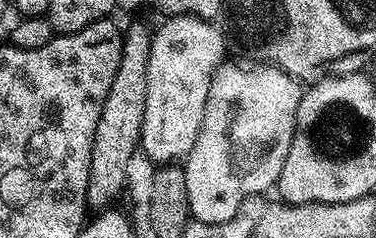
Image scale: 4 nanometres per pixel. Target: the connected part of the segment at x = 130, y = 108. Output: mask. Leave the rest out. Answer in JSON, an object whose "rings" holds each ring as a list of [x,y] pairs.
{"rings":[[[132,23],[123,32],[124,44],[122,45],[122,61],[118,61],[118,73],[114,73],[114,85],[110,85],[110,93],[106,93],[106,101],[102,105],[102,117],[98,117],[98,129],[94,129],[94,141],[92,142],[92,156],[90,157],[90,181],[88,182],[88,206],[92,209],[104,209],[107,208],[120,193],[120,190],[124,187],[124,182],[128,179],[128,170],[132,167],[132,158],[135,157],[136,151],[141,150],[140,138],[142,137],[142,121],[146,117],[146,69],[148,62],[150,61],[150,47],[152,45],[152,37],[154,31],[150,26],[147,27],[144,23]]]}

